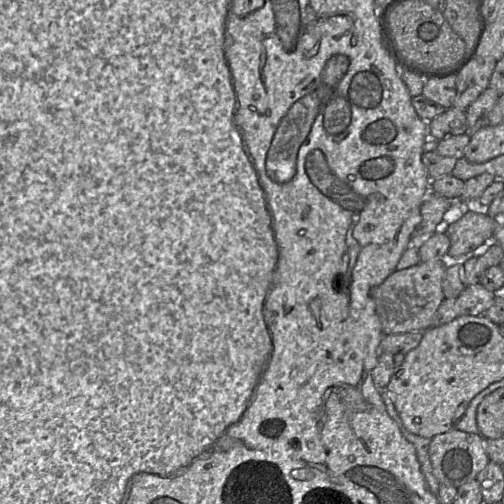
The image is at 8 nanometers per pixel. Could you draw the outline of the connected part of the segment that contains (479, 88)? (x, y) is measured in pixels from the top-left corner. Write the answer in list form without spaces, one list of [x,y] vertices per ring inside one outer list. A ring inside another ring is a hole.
[[[475,56],[456,75],[456,96],[452,107],[466,111],[489,87],[497,61],[491,57]]]

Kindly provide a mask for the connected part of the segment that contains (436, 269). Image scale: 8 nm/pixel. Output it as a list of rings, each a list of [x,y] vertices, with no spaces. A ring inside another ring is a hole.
[[[448,260],[420,262],[412,267],[396,270],[381,285],[371,290],[383,336],[425,331],[431,327],[433,317],[445,299],[443,278],[447,262]]]

